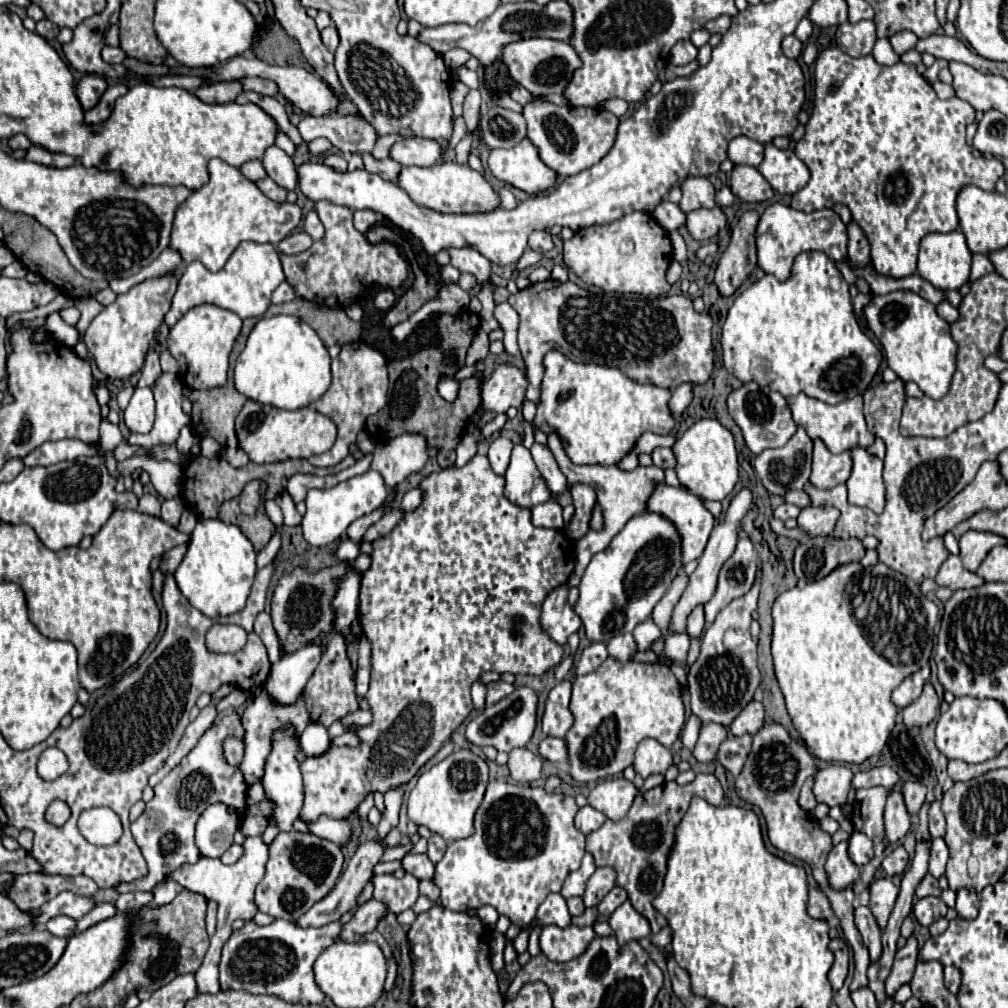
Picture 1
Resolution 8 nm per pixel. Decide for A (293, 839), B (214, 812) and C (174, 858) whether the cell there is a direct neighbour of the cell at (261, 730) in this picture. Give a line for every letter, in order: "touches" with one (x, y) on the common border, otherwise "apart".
A: apart
B: apart
C: touches (242, 726)

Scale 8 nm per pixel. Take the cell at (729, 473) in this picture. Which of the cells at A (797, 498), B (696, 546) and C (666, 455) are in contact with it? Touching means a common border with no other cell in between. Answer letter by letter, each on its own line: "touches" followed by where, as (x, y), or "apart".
A: apart
B: touches (692, 493)
C: touches (674, 457)

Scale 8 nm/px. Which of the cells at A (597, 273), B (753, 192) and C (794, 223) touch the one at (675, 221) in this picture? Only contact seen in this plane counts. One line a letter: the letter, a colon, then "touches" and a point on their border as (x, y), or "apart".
A: touches (659, 223)
B: apart
C: apart

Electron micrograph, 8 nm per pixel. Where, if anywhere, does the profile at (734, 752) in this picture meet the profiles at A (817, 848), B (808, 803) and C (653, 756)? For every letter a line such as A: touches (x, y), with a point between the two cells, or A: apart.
A: touches (746, 758)
B: apart
C: apart

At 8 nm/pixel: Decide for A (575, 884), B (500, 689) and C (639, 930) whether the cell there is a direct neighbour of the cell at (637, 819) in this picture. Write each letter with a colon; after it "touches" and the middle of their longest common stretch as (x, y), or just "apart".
A: touches (592, 857)
B: apart
C: touches (641, 914)

